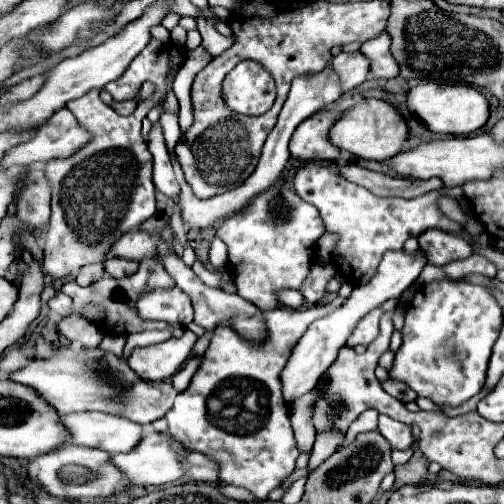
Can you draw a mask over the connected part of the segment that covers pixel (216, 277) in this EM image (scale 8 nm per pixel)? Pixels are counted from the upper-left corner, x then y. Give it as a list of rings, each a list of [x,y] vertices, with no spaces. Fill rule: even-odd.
[[[196,260],[192,265],[192,270],[200,278],[200,280],[206,285],[220,288],[221,286],[220,274],[205,268],[201,261]]]

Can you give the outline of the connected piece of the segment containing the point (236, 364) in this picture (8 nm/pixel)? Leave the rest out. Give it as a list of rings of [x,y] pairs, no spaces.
[[[337,296],[329,304],[314,305],[303,311],[289,310],[284,306],[273,308],[273,310],[263,310],[263,320],[267,324],[267,338],[261,344],[247,342],[243,336],[239,336],[237,330],[229,326],[215,328],[211,344],[203,356],[201,368],[193,376],[189,388],[175,398],[175,404],[165,418],[169,424],[171,436],[185,442],[191,450],[203,452],[211,456],[213,460],[219,460],[221,483],[247,488],[255,496],[255,500],[265,500],[267,494],[273,488],[277,488],[285,480],[285,476],[289,476],[295,470],[295,460],[299,456],[299,450],[297,450],[297,442],[293,438],[293,428],[289,422],[289,408],[281,396],[279,374],[285,368],[285,362],[291,356],[291,350],[295,348],[299,338],[305,334],[309,324],[337,310],[343,304],[343,300],[345,298]]]

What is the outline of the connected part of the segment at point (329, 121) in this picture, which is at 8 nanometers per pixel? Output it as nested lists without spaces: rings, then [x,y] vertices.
[[[319,110],[317,114],[301,122],[289,144],[291,156],[303,162],[337,160],[341,150],[329,140],[329,130],[339,118],[341,112]]]

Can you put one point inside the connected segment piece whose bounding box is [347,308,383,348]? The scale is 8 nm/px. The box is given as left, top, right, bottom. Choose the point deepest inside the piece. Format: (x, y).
(366, 331)

